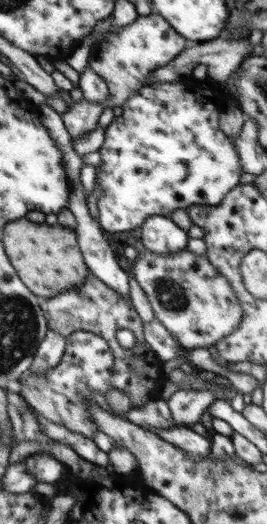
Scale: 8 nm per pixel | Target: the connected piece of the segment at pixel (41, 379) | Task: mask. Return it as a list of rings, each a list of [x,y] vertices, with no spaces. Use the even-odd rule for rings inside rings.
[[[77,331],[68,337],[61,363],[55,368],[43,373],[33,373],[33,370],[25,372],[20,378],[21,395],[31,408],[47,420],[93,440],[98,426],[92,421],[87,404],[97,404],[93,392],[100,392],[106,398],[106,392],[112,390],[114,370],[115,354],[104,337],[97,333]]]

